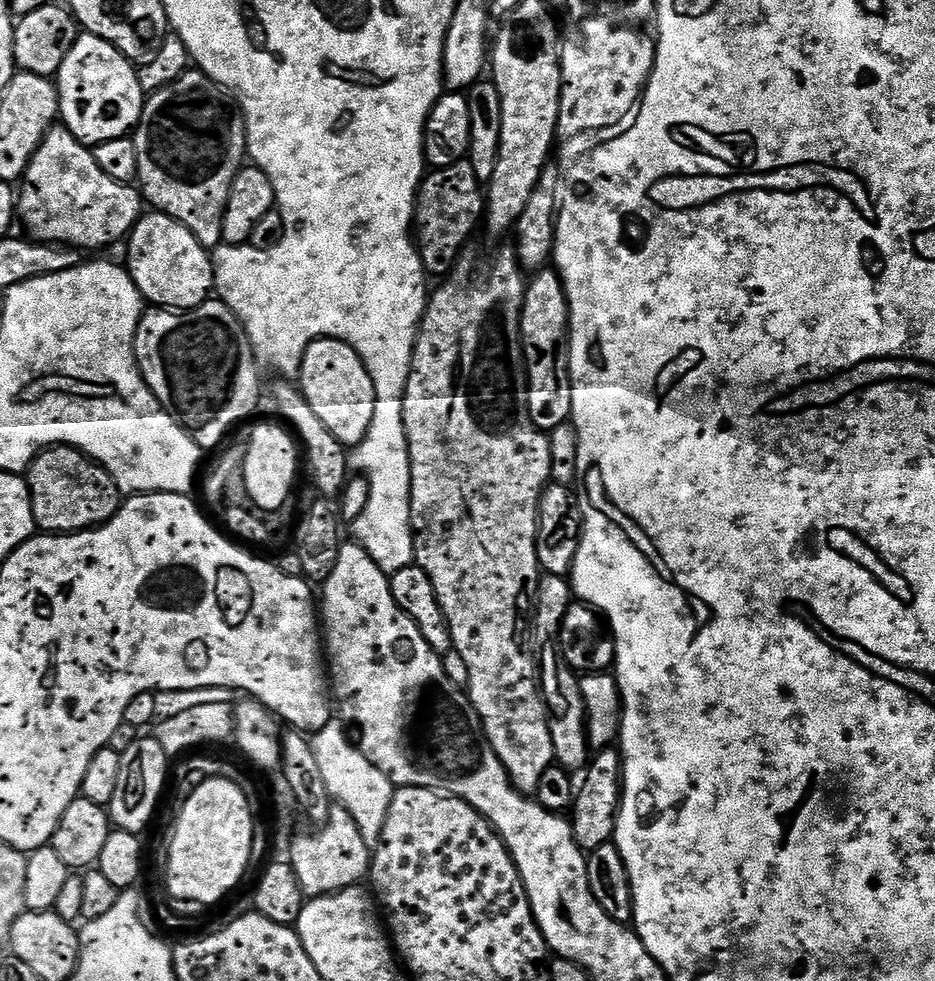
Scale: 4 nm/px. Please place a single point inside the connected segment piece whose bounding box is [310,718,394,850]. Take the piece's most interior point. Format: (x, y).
(354, 783)

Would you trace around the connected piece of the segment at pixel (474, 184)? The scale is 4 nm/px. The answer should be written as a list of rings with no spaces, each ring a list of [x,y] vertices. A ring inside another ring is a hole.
[[[467,158],[454,166],[437,168],[425,175],[420,181],[420,191],[416,194],[416,214],[412,218],[412,235],[425,273],[433,277],[447,277],[465,251],[464,243],[468,235],[475,230],[479,220],[481,223],[485,212],[486,192]]]

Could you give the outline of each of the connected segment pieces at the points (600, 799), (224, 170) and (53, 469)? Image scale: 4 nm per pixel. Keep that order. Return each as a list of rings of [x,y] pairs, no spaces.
[[[619,747],[601,748],[588,761],[583,773],[584,781],[579,781],[574,792],[570,809],[572,833],[578,846],[585,854],[598,850],[598,846],[609,843],[616,834],[616,815],[620,812],[620,798],[624,782],[624,770]]]
[[[189,70],[145,99],[144,113],[134,129],[134,139],[138,150],[136,180],[145,201],[150,202],[153,209],[182,222],[203,248],[221,247],[222,218],[230,198],[230,186],[245,167],[248,150],[248,129],[244,126],[244,113],[239,103],[205,72]]]
[[[45,448],[32,461],[26,479],[36,526],[44,534],[87,532],[106,523],[122,507],[122,493],[111,474],[77,448]]]

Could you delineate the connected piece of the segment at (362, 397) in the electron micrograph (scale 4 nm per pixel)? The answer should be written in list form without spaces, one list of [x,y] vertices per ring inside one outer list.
[[[315,340],[306,350],[306,354],[300,363],[300,374],[298,377],[298,387],[303,392],[310,410],[322,418],[322,426],[338,438],[338,442],[345,446],[363,445],[366,434],[370,430],[370,422],[378,415],[376,406],[376,391],[374,382],[358,354],[346,342],[341,340]]]

